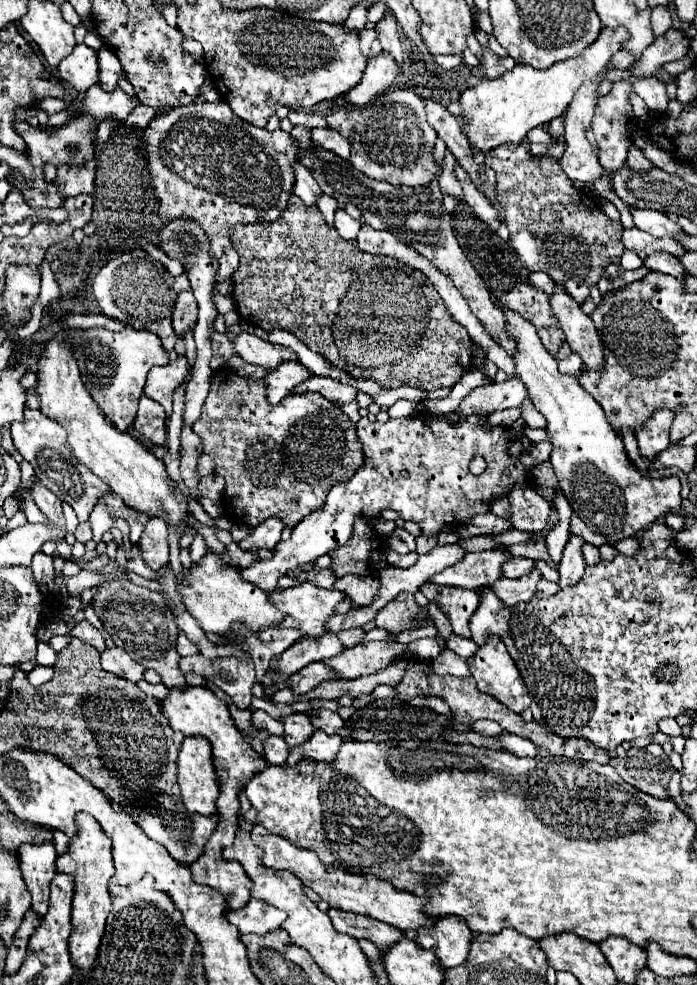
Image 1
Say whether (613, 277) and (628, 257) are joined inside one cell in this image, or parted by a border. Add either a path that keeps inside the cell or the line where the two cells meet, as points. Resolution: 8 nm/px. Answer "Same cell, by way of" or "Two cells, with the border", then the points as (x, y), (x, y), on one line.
Two cells, with the border (621, 265), (624, 268), (627, 268), (628, 270), (637, 270), (638, 268), (645, 267)

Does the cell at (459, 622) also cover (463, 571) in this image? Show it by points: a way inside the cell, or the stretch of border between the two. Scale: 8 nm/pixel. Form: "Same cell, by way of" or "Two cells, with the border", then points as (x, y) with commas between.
Two cells, with the border (429, 581), (438, 586), (465, 588), (468, 590), (475, 590), (478, 592)

